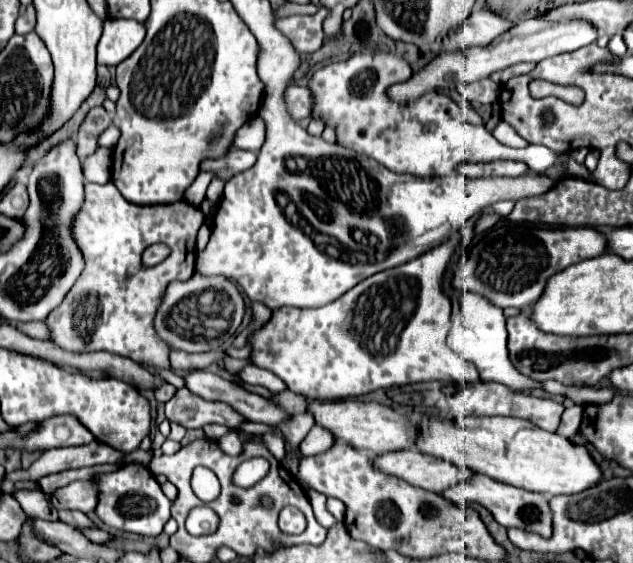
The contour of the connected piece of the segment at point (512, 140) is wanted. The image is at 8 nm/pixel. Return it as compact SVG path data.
M500 120L500 122L494 126L492 136L496 136L502 144L512 146L512 148L524 148L524 146L528 146L528 142L526 142L520 134L516 134L516 130L514 130L508 122L504 122L504 120Z

